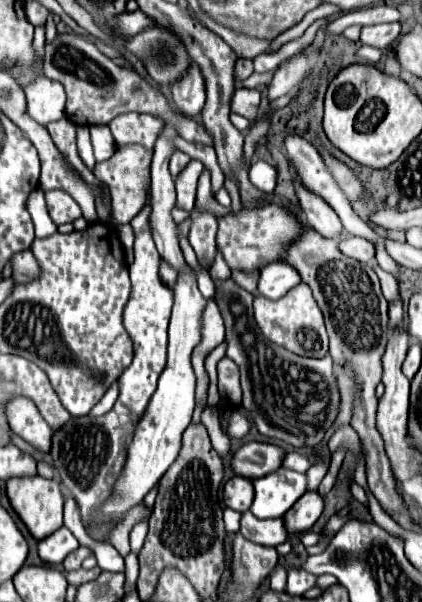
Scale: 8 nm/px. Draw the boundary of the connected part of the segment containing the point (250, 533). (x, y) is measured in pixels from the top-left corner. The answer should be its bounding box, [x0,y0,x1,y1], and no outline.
[239,510,287,548]

